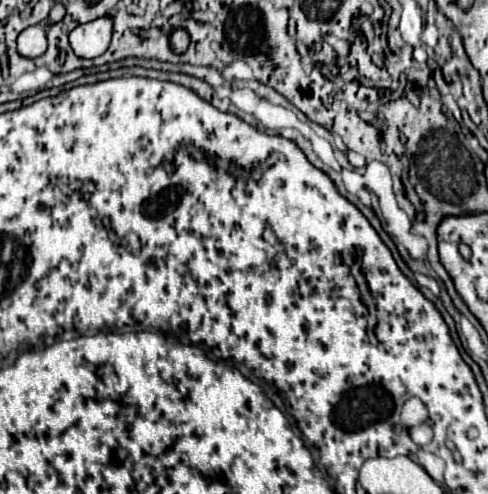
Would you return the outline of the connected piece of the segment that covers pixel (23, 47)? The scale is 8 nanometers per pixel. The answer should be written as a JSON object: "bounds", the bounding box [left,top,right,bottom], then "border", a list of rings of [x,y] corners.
{"bounds":[18,25,46,59],"border":[[[32,25],[18,35],[18,53],[28,59],[36,59],[46,51],[46,25]]]}

